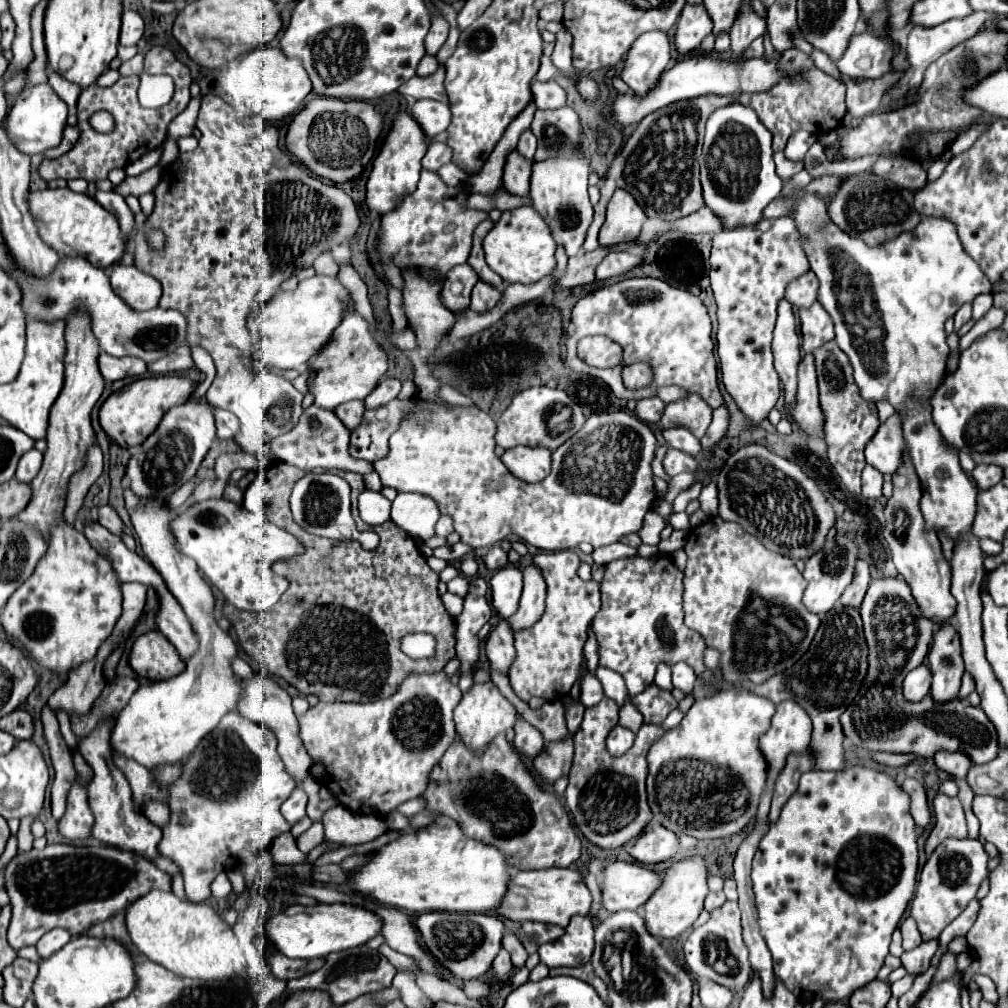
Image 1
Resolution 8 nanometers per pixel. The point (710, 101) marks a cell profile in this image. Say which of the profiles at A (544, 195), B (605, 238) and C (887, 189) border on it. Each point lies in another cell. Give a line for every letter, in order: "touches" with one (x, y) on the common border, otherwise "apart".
A: touches (587, 228)
B: touches (609, 201)
C: apart

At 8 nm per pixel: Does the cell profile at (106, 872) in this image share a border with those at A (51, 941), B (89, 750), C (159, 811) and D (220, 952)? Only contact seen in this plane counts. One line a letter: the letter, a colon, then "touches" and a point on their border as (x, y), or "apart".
A: touches (52, 930)
B: touches (127, 850)
C: apart
D: touches (146, 894)

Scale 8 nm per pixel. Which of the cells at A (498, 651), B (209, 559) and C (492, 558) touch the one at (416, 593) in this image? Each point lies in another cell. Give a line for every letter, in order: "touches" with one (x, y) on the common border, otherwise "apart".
A: apart
B: touches (290, 533)
C: apart

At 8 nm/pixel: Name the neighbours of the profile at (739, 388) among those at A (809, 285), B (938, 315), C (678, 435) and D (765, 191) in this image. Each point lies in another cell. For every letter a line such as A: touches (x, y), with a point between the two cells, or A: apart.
A: touches (793, 281)
B: touches (804, 240)
C: apart
D: touches (743, 225)

